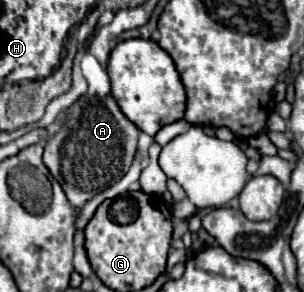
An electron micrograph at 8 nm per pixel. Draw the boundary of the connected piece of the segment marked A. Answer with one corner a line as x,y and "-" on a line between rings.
113,96
105,98
79,98
73,106
73,118
45,144
43,162
61,184
69,204
83,208
93,196
117,184
129,170
135,150
139,128
125,118

